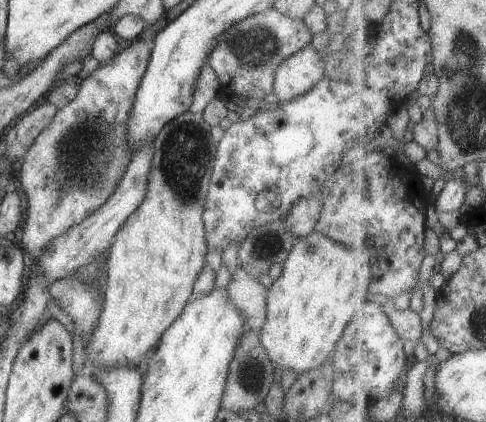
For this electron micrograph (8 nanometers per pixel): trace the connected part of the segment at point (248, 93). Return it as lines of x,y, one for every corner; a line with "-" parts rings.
269,7
232,24
220,33
208,54
207,64
215,71
220,86
235,96
262,100
272,92
275,67
294,52
312,42
311,31
303,19
288,17

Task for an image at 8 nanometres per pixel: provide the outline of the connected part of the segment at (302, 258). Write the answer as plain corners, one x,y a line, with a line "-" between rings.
313,230
294,241
287,258
282,263
281,275
266,291
266,317
257,334
272,367
279,365
281,371
292,368
298,375
314,369
329,358
351,315
356,314
356,307
365,308
372,298
370,296
370,284
374,277
372,254
369,249
352,249
347,245
333,242

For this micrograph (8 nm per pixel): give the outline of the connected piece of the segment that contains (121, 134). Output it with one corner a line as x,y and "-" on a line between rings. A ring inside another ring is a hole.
139,37
127,48
121,50
109,62
86,76
79,84
75,98
53,115
49,126
39,133
25,152
16,168
16,176
27,198
27,213
18,244
20,248
36,256
50,245
50,240
66,230
107,200
130,161
130,145
126,142
126,120
129,116
135,91
145,72
151,46

